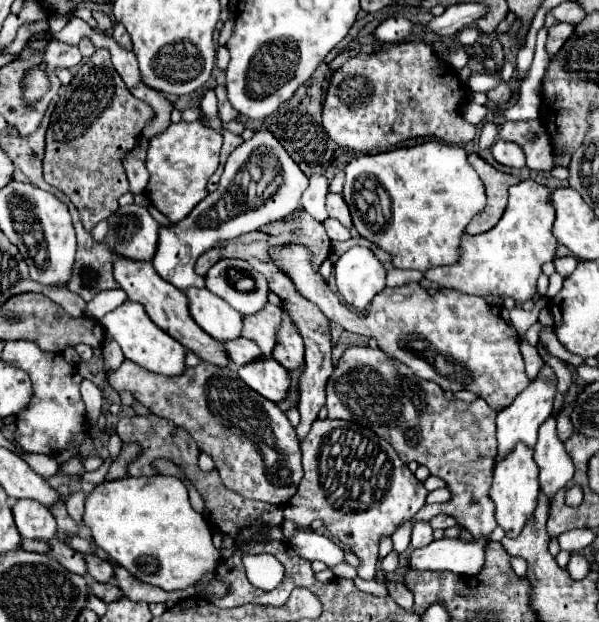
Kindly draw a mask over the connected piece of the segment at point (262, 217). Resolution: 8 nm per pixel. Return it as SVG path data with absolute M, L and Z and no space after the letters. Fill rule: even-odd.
M257 130L253 134L253 138L245 140L241 146L237 146L227 162L225 162L225 170L223 170L223 176L221 176L221 182L219 182L219 188L215 192L211 192L207 198L203 198L181 222L177 224L169 224L169 226L161 226L159 228L159 244L157 244L157 252L155 252L155 258L151 260L157 274L163 276L163 280L171 282L173 286L177 286L179 290L187 290L189 286L197 286L197 288L203 288L203 278L195 274L193 266L195 266L195 260L205 254L207 250L211 250L217 242L225 242L225 240L231 240L231 238L237 238L241 234L247 234L247 232L253 232L253 230L259 230L261 226L265 224L271 224L271 222L277 222L277 220L283 220L287 218L289 214L293 214L299 206L301 206L301 194L303 190L307 188L309 180L307 176L301 172L301 168L291 160L291 156L287 154L287 150L279 144L279 140L269 132L269 130ZM259 148L265 148L267 152L275 152L277 158L279 158L279 164L281 164L281 170L283 170L283 186L279 186L279 190L267 198L261 206L257 208L247 208L247 210L239 210L239 206L235 206L235 198L231 198L231 182L235 178L235 174L249 162L251 154L257 152Z

